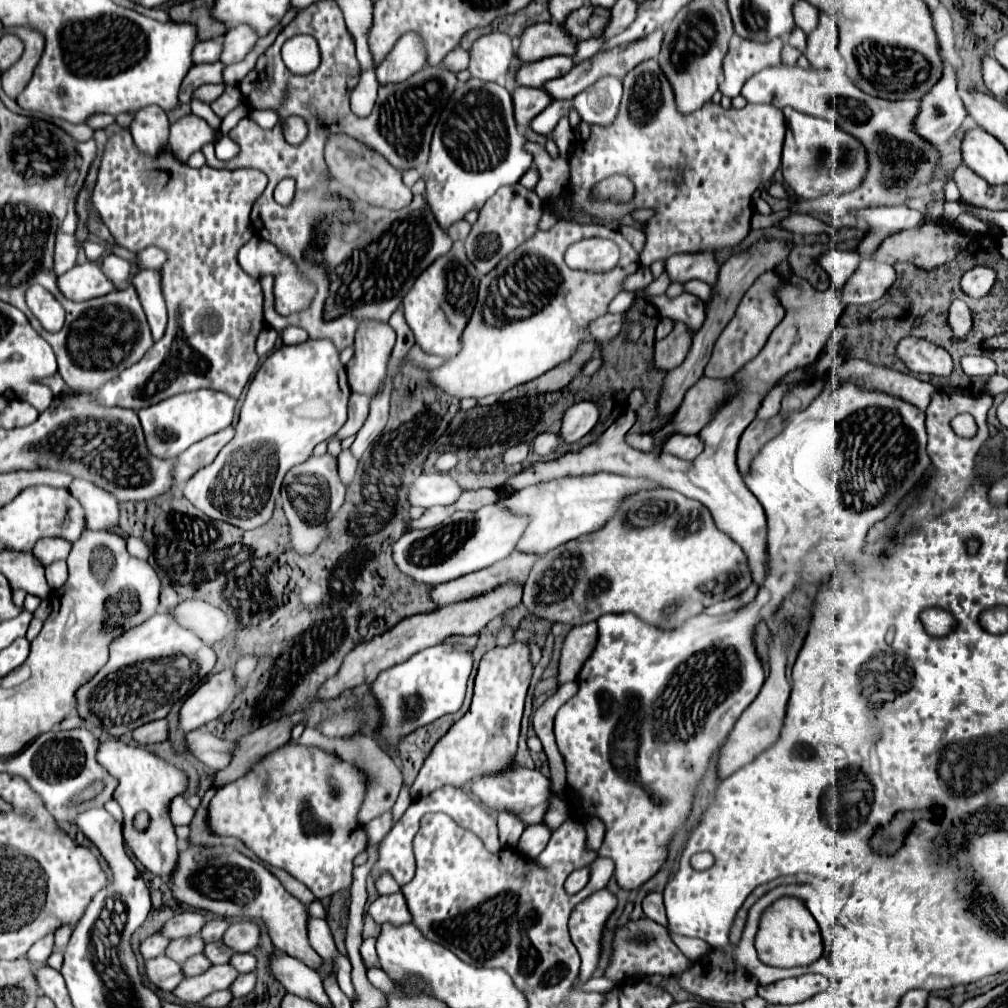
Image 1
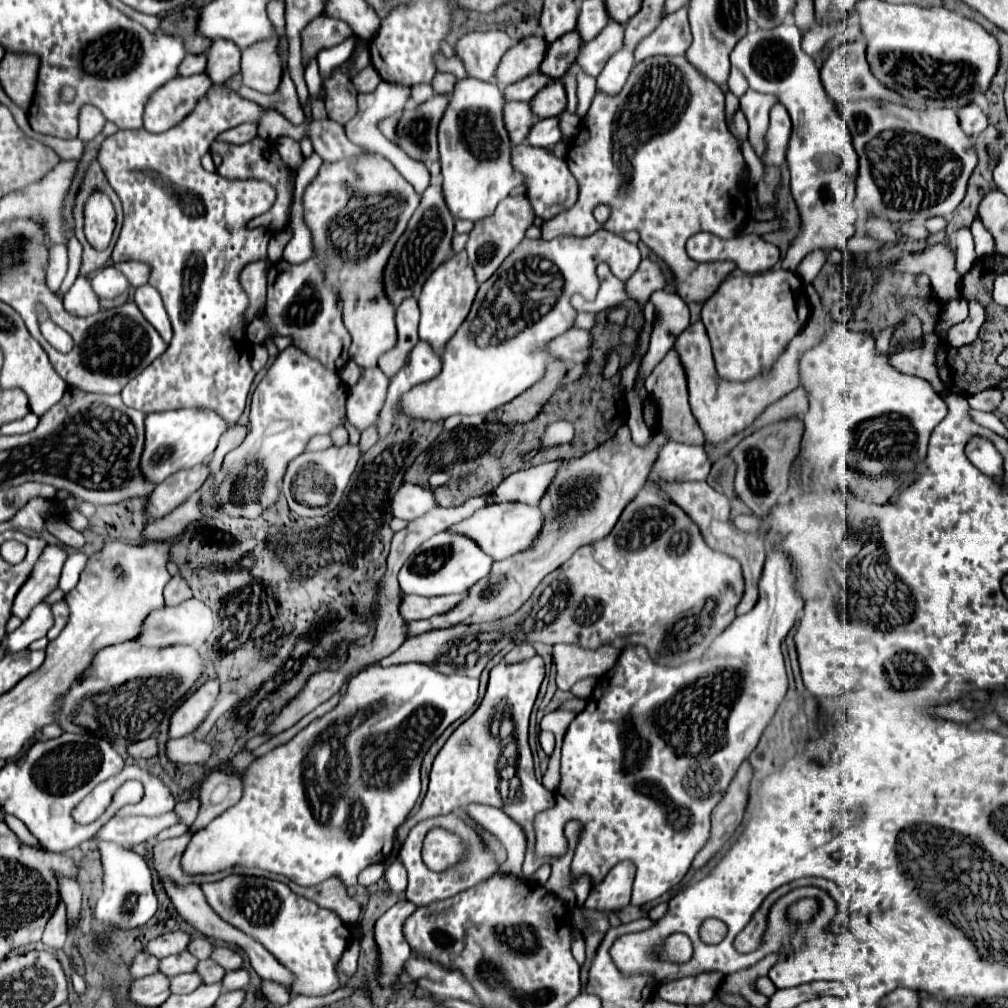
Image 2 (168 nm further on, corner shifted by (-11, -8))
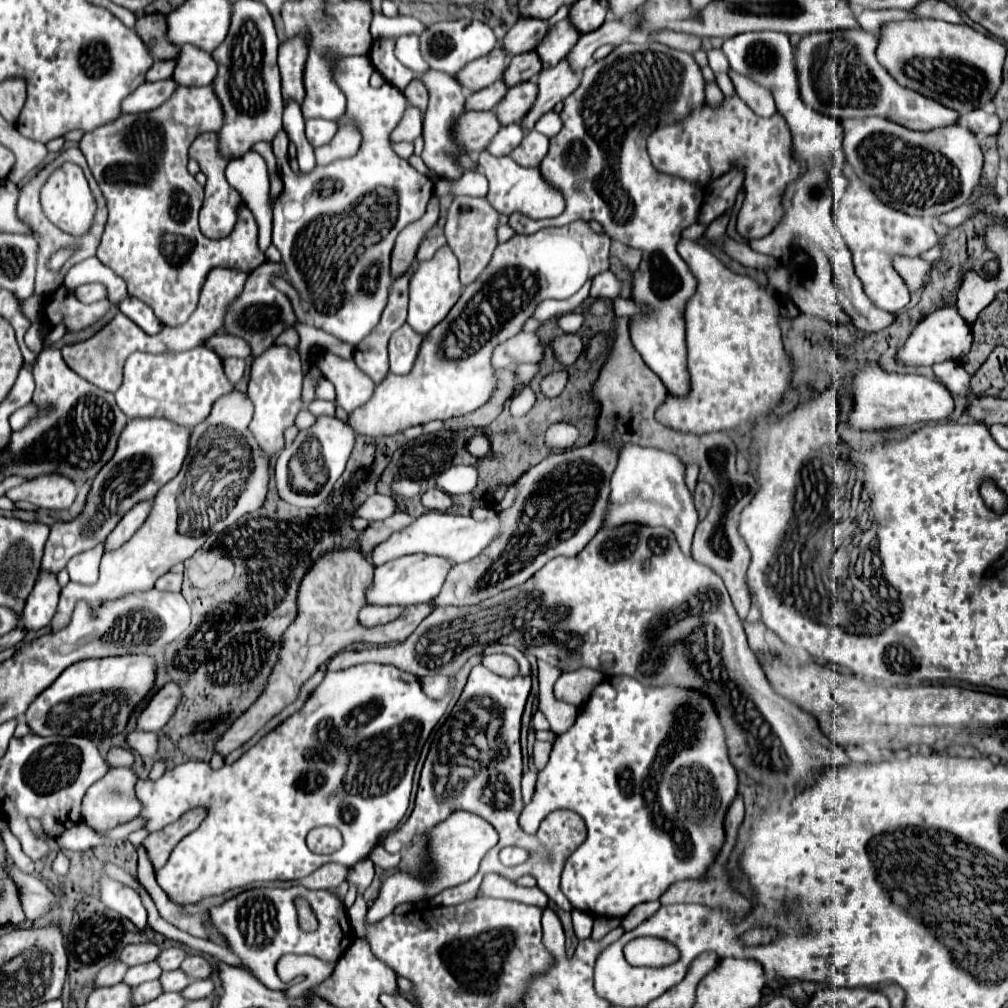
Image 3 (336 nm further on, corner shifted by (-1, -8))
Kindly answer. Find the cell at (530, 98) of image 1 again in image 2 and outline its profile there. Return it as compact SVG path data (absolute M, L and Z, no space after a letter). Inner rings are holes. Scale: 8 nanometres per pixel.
M509 101L505 105L505 127L509 131L513 145L519 145L527 139L533 123L535 123L535 115L531 103Z

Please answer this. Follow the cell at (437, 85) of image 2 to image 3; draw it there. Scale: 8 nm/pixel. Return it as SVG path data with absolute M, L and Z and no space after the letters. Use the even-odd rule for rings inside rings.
M413 79L413 81L407 85L407 89L403 91L403 95L407 97L407 103L409 103L411 107L419 107L419 111L423 111L423 113L425 113L429 95L427 95L425 85L423 85L419 79Z

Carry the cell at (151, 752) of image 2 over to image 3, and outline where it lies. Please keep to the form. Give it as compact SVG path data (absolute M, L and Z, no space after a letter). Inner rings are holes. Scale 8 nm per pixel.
M113 747L105 755L105 761L109 767L131 767L133 765L133 755L129 749L123 747Z

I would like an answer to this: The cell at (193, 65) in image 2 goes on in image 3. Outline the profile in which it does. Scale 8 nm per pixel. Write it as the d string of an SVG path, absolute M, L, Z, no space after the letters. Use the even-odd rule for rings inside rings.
M157 61L151 71L147 71L147 81L159 81L159 79L169 79L173 75L175 61Z

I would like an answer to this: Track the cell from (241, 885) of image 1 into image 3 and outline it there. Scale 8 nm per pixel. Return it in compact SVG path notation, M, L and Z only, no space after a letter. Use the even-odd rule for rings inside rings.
M303 885L293 887L261 887L245 891L233 899L229 899L225 905L211 911L213 927L227 939L227 947L243 959L243 967L251 971L265 987L285 991L289 985L283 983L277 977L275 965L281 955L285 953L309 953L323 961L337 961L343 951L353 943L355 933L347 919L347 911L343 907L343 901L333 891L319 891L319 889L307 889ZM305 897L317 919L319 929L315 933L303 933L297 923L297 909L293 899Z

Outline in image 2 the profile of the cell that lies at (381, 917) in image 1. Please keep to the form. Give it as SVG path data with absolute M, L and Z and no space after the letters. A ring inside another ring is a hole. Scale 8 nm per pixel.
M399 901L375 923L375 941L381 953L381 985L395 981L411 953L409 943L403 939L403 923L415 909L413 903Z

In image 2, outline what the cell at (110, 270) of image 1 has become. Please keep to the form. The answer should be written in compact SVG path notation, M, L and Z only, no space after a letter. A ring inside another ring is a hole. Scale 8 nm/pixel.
M111 265L103 267L97 275L93 275L91 283L95 293L103 299L115 299L129 289L129 279L125 279L125 275L121 275L121 271L115 271L115 267Z

